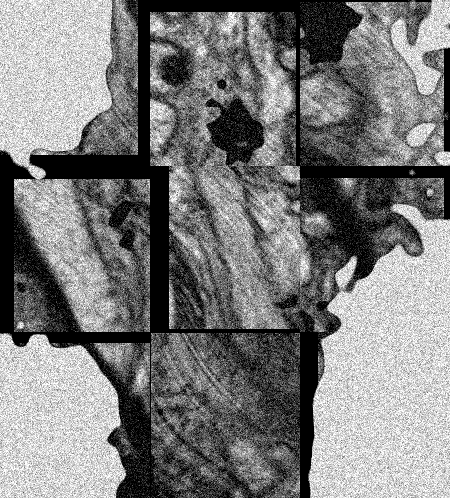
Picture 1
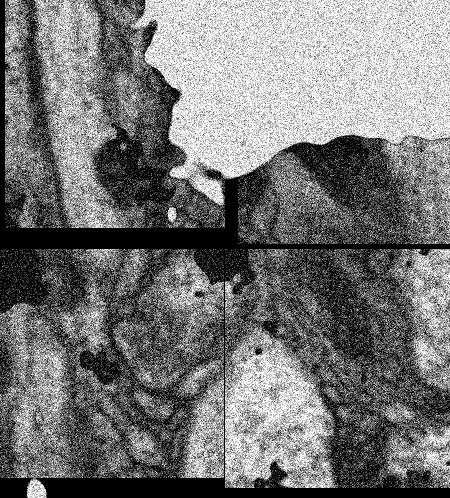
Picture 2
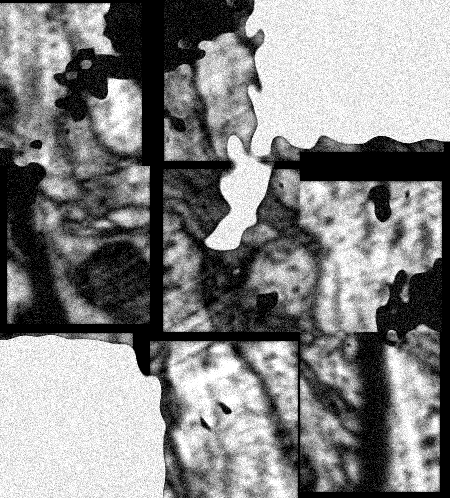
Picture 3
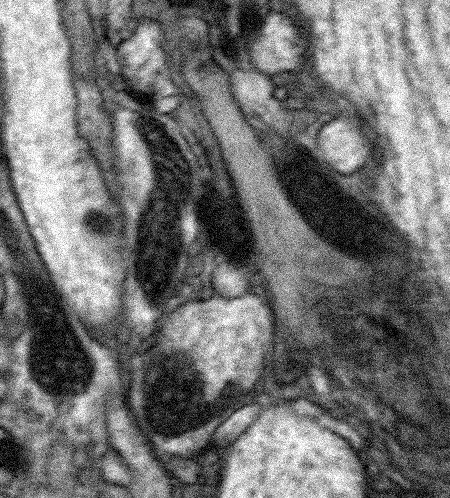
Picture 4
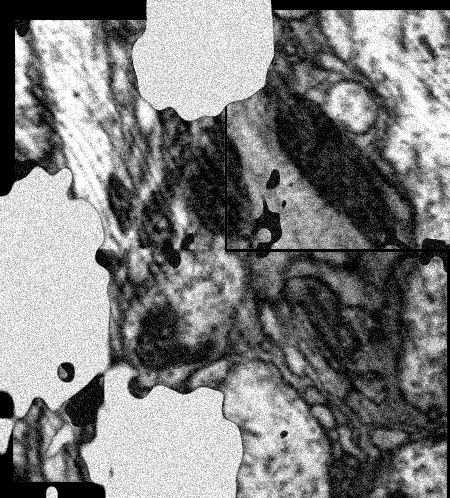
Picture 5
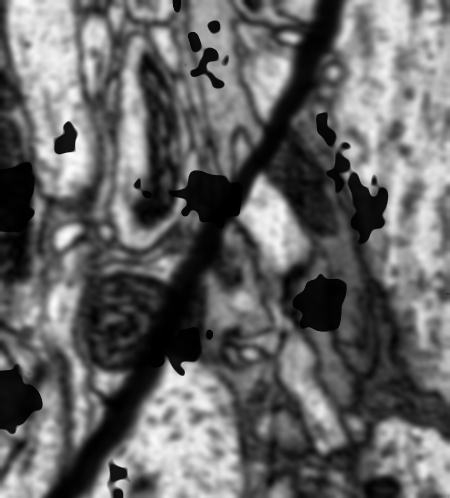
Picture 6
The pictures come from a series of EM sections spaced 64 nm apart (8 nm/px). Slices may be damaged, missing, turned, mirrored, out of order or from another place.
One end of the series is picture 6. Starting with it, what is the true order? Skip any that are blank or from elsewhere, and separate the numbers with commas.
6, 1, 4, 5, 2, 3

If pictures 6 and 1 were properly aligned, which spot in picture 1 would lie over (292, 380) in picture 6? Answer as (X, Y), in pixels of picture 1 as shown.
(217, 430)

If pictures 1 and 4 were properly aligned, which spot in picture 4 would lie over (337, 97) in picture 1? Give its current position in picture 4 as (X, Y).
(358, 136)

